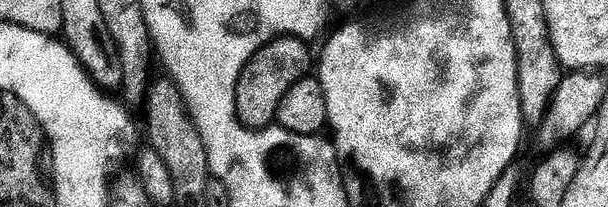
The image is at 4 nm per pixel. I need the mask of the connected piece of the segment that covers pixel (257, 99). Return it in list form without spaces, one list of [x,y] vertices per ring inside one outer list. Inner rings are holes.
[[[281,36],[263,47],[249,59],[235,89],[237,104],[241,107],[239,119],[246,128],[268,128],[277,119],[277,111],[287,90],[295,82],[306,79],[314,71],[315,56],[309,53],[310,45],[294,36]]]

